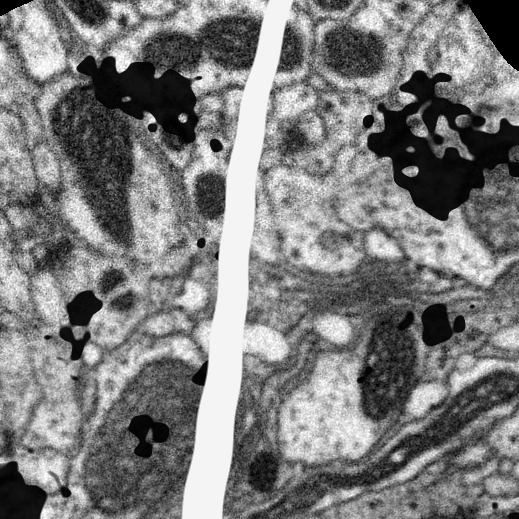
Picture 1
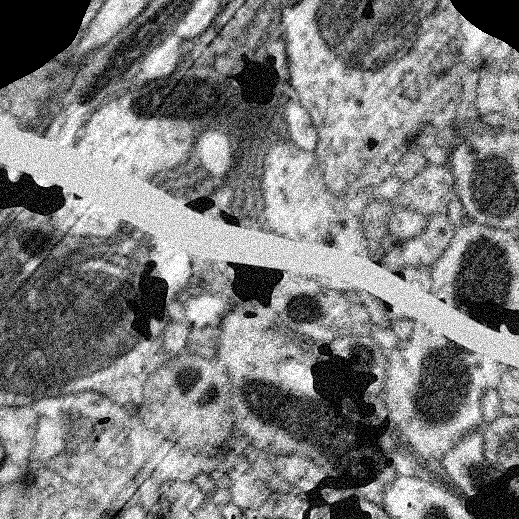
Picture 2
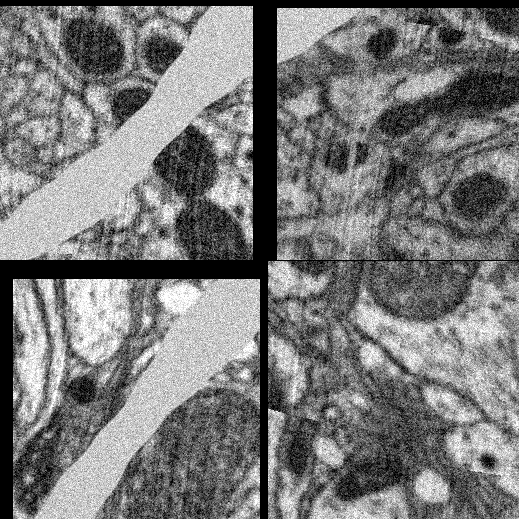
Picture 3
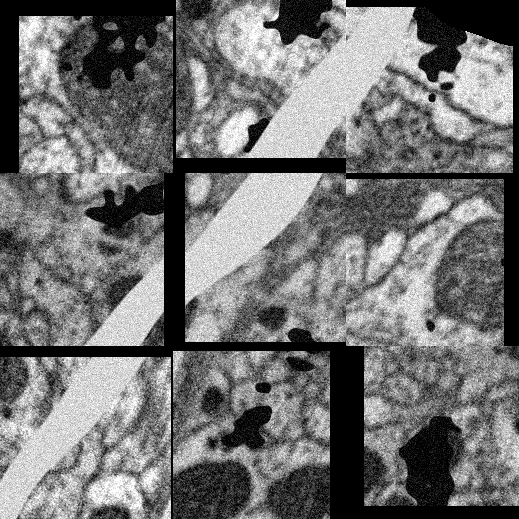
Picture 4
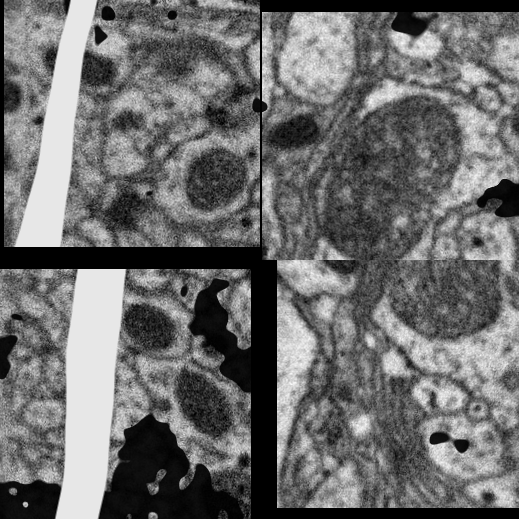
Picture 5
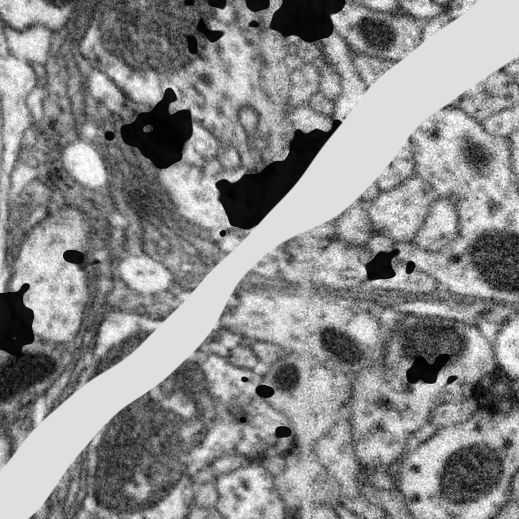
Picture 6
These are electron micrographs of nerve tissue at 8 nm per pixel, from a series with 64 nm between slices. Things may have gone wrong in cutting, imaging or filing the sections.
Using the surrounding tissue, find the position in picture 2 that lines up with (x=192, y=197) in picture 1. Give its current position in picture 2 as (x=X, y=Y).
(x=306, y=331)

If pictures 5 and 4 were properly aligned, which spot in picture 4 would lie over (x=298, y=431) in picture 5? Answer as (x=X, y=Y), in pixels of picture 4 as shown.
(x=413, y=93)

